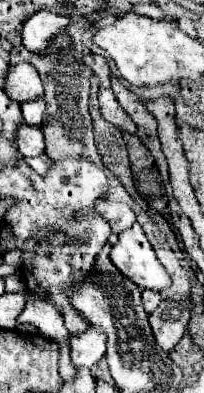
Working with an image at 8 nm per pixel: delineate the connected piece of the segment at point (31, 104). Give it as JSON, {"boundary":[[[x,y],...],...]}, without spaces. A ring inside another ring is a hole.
{"boundary":[[[34,99],[34,101],[26,101],[22,103],[22,115],[24,115],[24,123],[26,125],[34,125],[40,127],[42,125],[42,117],[46,111],[46,103],[44,99]]]}

